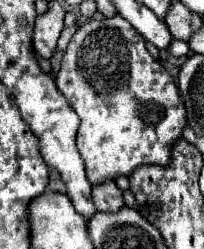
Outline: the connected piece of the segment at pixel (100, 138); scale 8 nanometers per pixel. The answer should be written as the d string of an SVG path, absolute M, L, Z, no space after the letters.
M125 18L81 24L63 54L55 84L81 118L77 148L91 184L129 176L143 164L169 166L173 146L187 126L185 104L173 76L149 54L143 36Z

